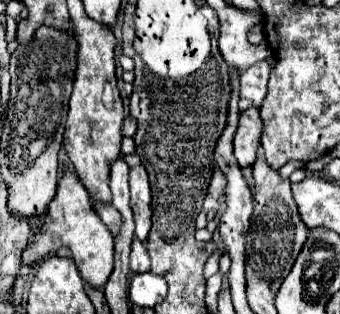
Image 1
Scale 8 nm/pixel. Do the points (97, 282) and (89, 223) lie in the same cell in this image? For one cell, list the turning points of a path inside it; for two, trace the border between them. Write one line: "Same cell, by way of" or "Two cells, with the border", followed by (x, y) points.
Same cell, by way of (98, 263)

